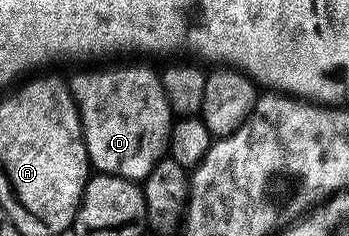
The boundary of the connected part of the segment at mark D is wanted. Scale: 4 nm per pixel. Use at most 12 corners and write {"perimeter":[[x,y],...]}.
{"perimeter":[[148,68],[70,83],[97,173],[143,181],[174,113]]}

